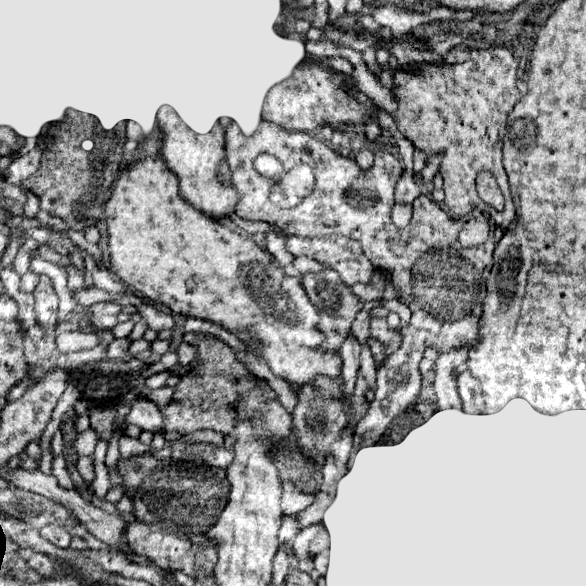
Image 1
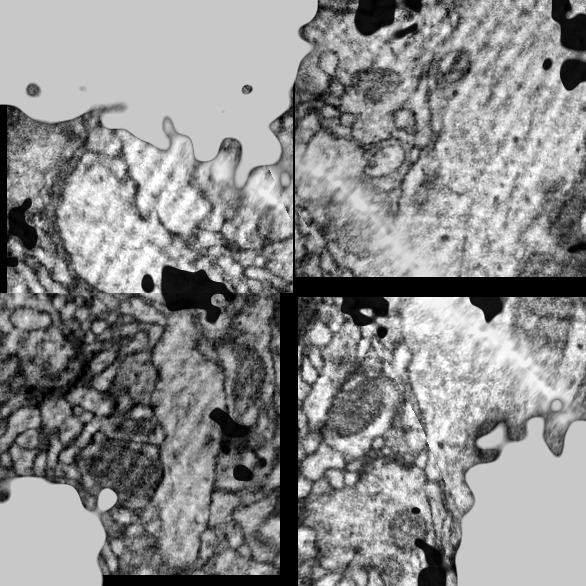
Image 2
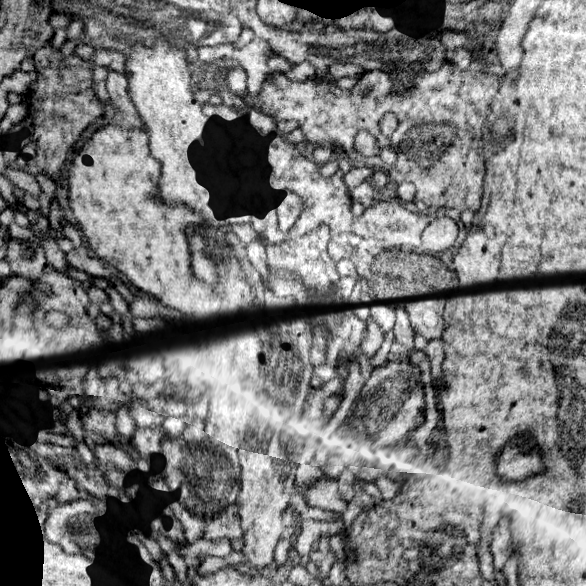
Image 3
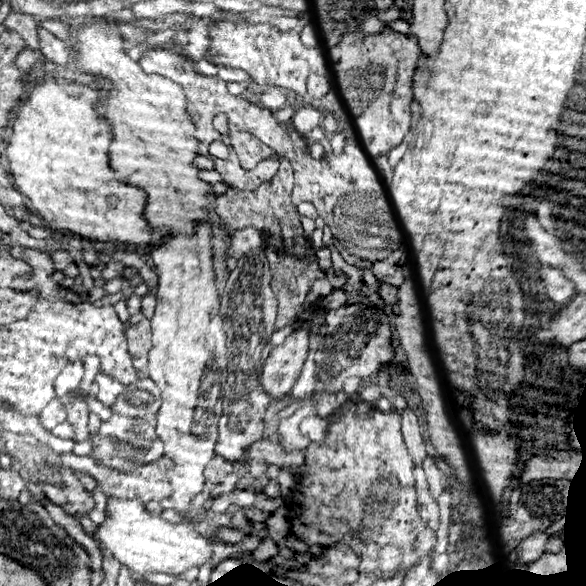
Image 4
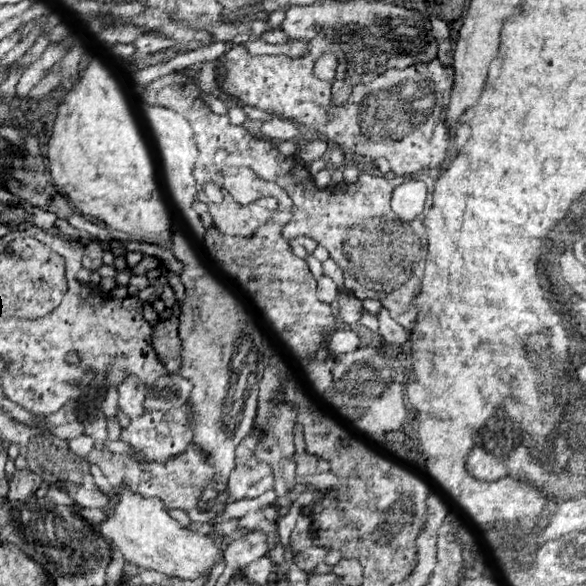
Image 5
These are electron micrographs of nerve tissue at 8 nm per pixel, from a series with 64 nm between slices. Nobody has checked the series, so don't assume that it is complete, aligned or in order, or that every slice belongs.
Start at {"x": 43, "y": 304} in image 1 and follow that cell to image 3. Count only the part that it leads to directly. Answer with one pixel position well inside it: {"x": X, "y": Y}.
{"x": 28, "y": 260}

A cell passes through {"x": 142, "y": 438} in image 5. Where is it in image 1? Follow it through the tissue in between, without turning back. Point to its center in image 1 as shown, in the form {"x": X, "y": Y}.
{"x": 181, "y": 497}

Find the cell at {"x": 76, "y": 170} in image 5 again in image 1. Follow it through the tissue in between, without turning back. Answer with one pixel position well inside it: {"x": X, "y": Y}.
{"x": 180, "y": 258}

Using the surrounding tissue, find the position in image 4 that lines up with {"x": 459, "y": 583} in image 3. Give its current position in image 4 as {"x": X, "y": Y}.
{"x": 401, "y": 528}

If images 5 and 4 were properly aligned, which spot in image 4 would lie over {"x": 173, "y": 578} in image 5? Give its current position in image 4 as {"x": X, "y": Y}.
{"x": 158, "y": 570}

